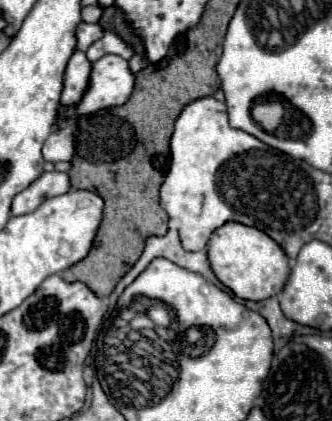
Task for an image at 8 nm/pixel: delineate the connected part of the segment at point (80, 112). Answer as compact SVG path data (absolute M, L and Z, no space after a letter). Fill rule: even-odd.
M106 54L92 64L90 86L76 106L68 112L74 116L86 116L96 110L124 104L134 90L134 72L130 70L128 60L116 54Z

